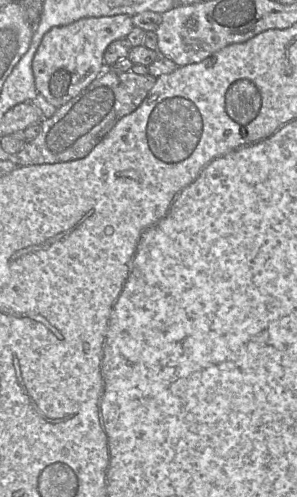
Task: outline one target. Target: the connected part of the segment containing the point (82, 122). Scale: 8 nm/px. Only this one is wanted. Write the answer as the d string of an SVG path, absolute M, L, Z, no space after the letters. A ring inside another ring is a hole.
M107 67L79 94L66 104L57 108L56 112L41 121L41 132L36 138L27 141L23 148L12 155L12 160L18 166L53 164L81 159L87 156L101 139L113 128L123 116L133 112L147 96L155 84L156 78L152 75L136 74L130 71L119 71L113 67Z

